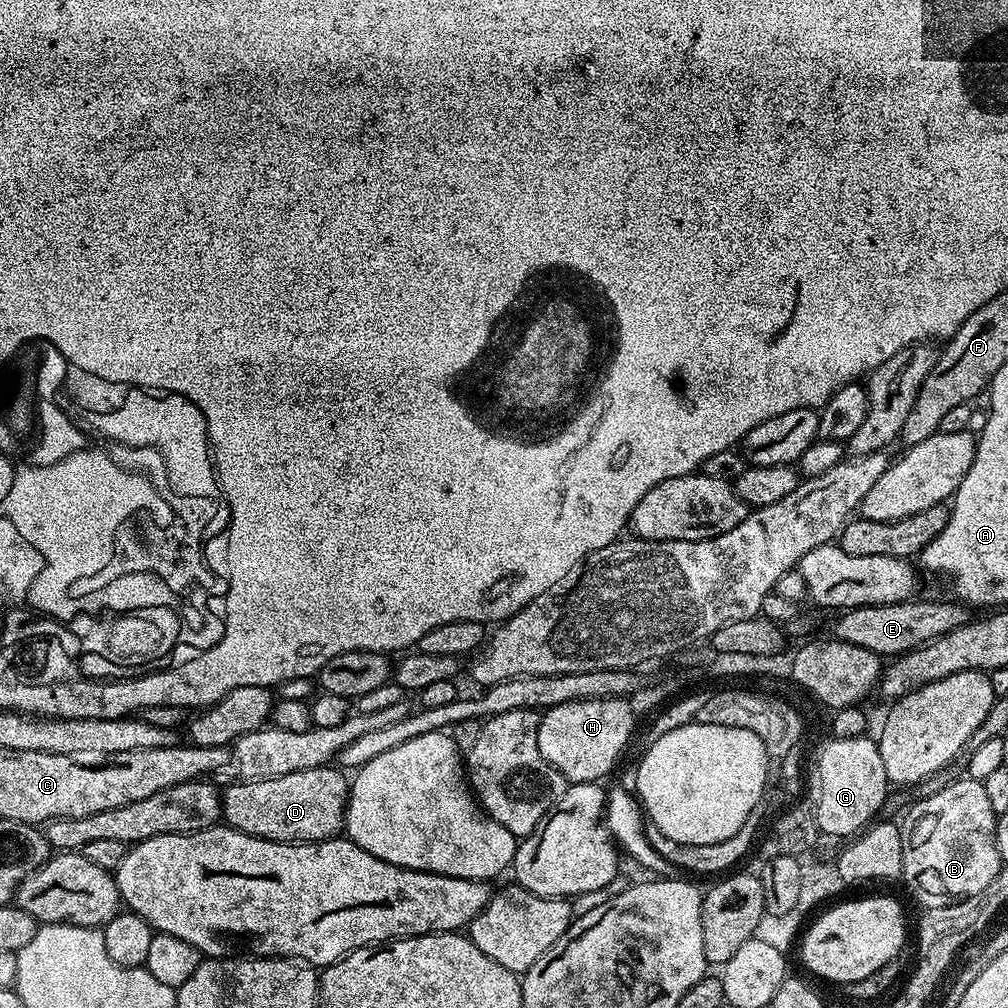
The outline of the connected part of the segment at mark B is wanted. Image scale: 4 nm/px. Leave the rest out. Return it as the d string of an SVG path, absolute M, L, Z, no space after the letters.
M961 778L953 782L945 783L944 788L938 790L934 794L917 799L917 804L909 810L904 816L904 824L899 825L900 837L902 838L902 880L908 883L908 888L912 891L912 896L918 903L924 904L925 909L945 908L948 904L955 904L958 900L965 900L974 894L978 894L982 890L986 890L986 886L990 886L994 882L994 878L998 874L998 870L1002 867L1002 861L995 846L995 828L998 814L994 810L990 810L990 802L986 798L986 790L983 783L979 780L969 780Z

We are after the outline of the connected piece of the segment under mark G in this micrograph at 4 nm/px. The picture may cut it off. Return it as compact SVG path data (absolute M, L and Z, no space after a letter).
M861 734L828 738L816 756L814 768L822 781L818 826L825 837L855 837L879 817L876 815L888 800L890 785L886 778L886 766L882 766L879 743L873 737L871 740L868 734Z

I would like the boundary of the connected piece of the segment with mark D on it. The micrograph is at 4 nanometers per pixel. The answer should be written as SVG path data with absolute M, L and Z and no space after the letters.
M336 766L294 770L282 778L233 782L223 789L220 798L222 820L229 828L263 840L331 840L344 832L349 787L349 777Z

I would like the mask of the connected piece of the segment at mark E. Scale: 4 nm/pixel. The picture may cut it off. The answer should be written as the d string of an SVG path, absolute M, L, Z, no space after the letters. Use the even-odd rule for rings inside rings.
M916 598L906 603L883 604L878 607L858 607L864 612L864 644L863 649L882 658L895 658L912 652L944 633L967 623L967 609L960 603L938 602L936 600L920 600ZM888 656L888 657L887 657Z

